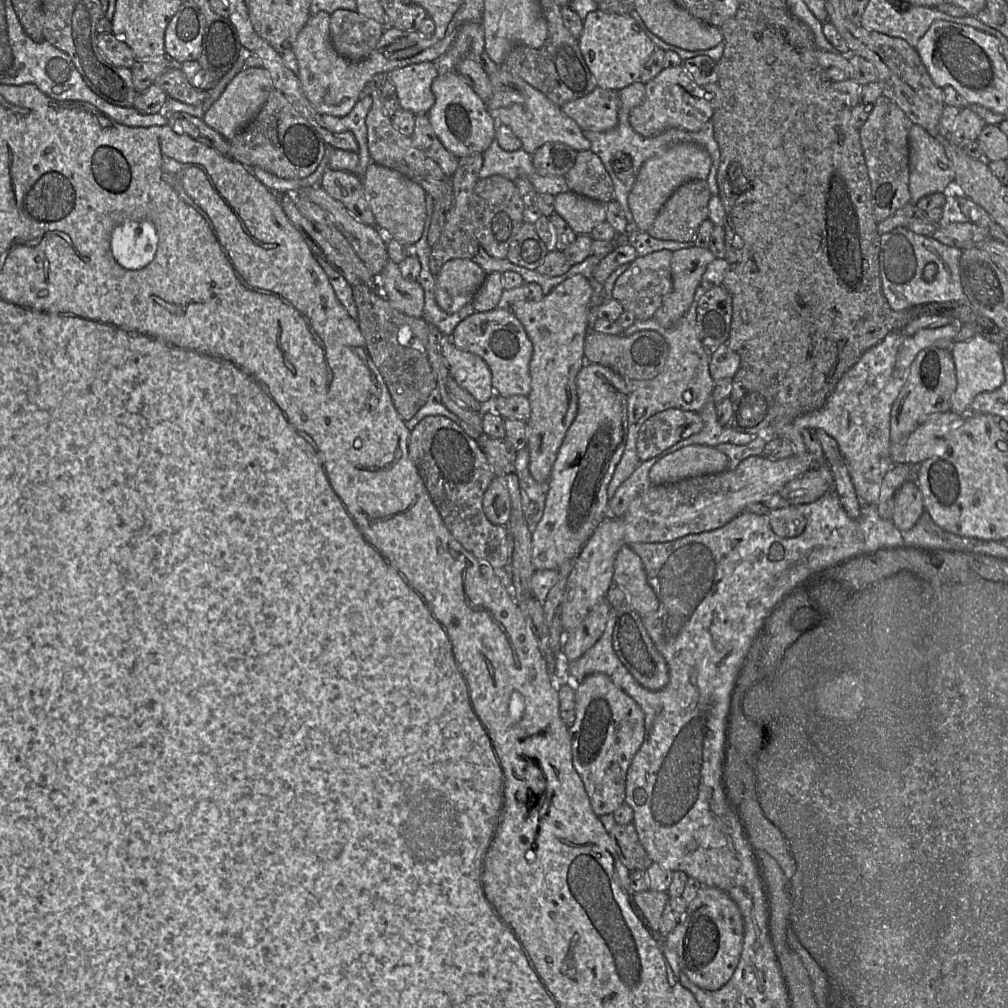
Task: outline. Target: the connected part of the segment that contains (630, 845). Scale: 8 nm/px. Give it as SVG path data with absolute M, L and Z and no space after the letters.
M615 823L608 834L620 861L628 870L646 871L650 867L652 860L640 843L633 823L627 825Z

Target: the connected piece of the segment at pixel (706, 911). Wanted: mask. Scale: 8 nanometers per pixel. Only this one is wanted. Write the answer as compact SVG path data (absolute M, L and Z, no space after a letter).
M701 886L677 926L662 937L675 952L681 972L701 989L716 991L730 980L737 967L743 932L743 918L734 900L718 888Z

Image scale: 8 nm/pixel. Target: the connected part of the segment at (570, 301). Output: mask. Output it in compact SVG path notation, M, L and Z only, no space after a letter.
M575 274L558 284L539 301L525 300L512 310L522 323L533 346L529 363L531 390L528 400L531 414L526 422L529 472L539 483L548 482L565 434L578 408L576 376L584 365L584 345L592 288L582 274Z

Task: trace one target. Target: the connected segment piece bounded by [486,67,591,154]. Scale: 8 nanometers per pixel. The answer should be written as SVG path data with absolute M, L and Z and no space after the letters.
M500 67L489 75L492 85L492 97L487 102L489 114L498 122L508 126L521 140L522 149L533 154L547 142L559 142L574 150L589 150L591 143L582 134L578 124L565 115L560 107L550 101L543 93L533 88L520 77L514 76Z

